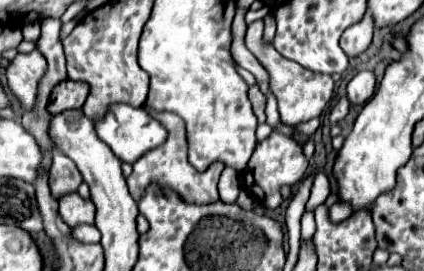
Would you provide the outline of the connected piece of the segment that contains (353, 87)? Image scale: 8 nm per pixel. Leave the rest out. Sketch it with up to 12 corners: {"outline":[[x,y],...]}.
{"outline":[[372,71],[348,83],[350,105],[364,105],[376,89]]}

